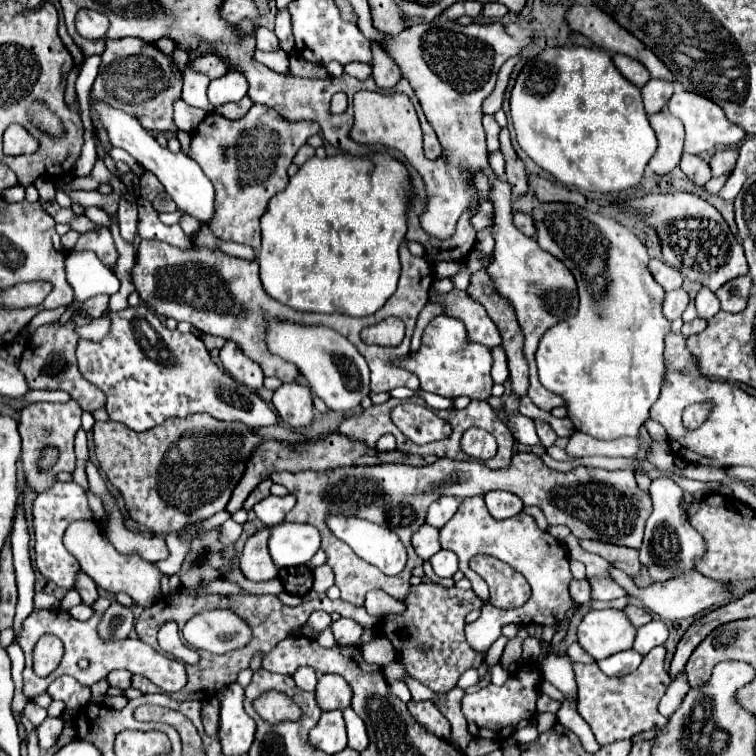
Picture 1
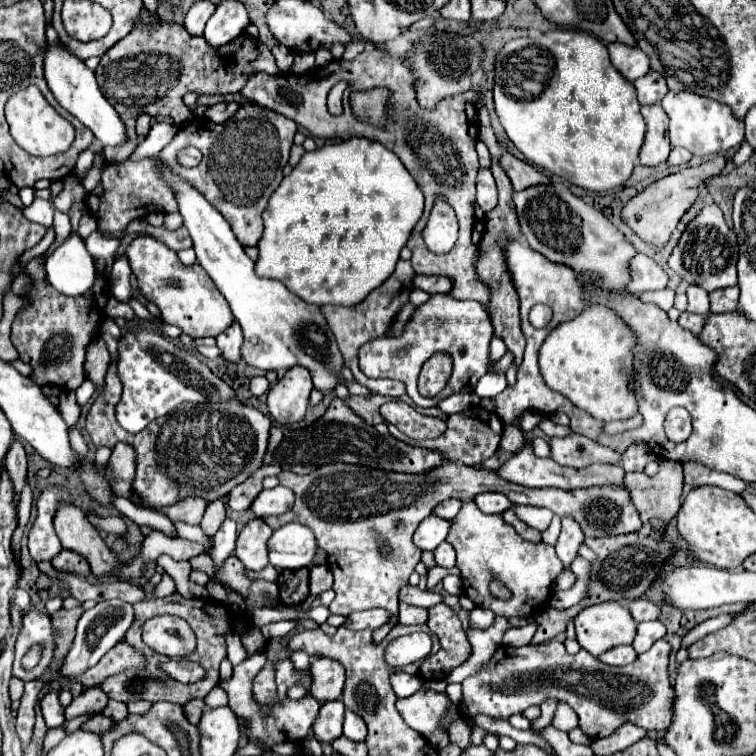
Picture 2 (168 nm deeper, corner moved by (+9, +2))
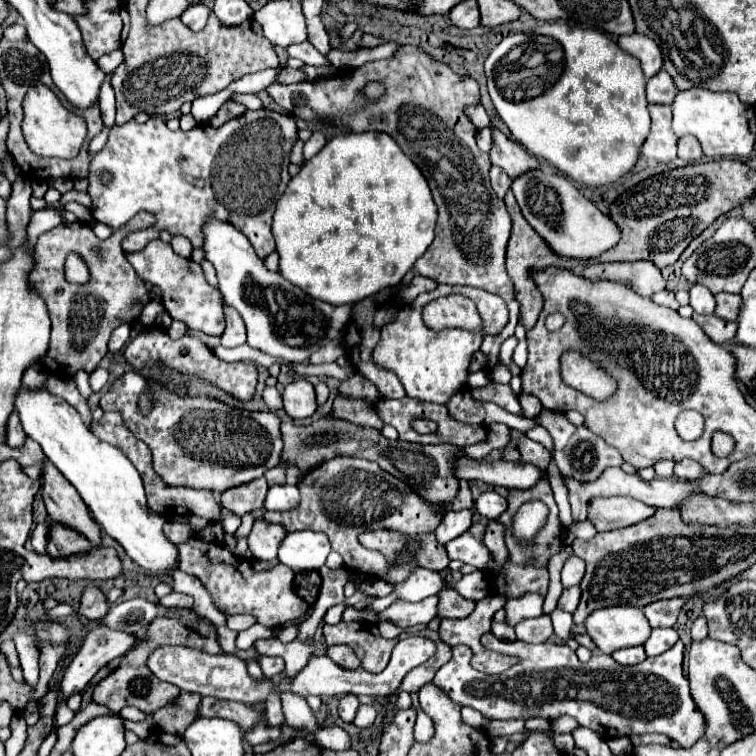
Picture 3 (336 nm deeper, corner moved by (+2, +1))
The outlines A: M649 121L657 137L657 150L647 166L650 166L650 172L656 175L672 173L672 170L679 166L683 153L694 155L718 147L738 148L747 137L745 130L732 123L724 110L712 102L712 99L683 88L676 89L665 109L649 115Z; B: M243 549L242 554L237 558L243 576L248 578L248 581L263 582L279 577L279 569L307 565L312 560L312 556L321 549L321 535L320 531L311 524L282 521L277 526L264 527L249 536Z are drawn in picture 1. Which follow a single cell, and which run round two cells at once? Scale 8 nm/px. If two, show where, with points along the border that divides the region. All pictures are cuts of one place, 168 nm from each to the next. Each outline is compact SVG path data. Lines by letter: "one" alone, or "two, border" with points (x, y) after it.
A: two, border (666, 107), (683, 126), (683, 152)
B: two, border (271, 527), (267, 545), (269, 556), (278, 569)

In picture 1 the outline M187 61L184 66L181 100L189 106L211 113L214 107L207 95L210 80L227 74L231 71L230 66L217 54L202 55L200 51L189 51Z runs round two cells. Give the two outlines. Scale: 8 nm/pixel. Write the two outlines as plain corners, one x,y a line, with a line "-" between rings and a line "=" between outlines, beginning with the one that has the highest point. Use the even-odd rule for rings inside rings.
189,51
188,62
184,66
183,76
183,90
181,100
186,102
189,106
204,109
207,113
214,110
207,95
207,88
210,83
210,78
204,73
194,71
190,65
197,58
200,58
202,53
200,51
=
217,54
202,55
191,63
190,67
194,71
206,74
210,79
218,79
227,74
228,71
231,71
227,62
217,56

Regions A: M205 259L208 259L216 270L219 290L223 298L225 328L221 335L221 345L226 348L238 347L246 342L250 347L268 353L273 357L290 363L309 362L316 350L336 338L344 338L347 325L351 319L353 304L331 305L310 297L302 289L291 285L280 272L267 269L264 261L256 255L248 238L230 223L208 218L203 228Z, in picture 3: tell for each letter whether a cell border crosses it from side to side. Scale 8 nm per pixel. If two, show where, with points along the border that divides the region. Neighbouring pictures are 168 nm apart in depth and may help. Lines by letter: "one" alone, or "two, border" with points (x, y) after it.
A: two, border (223, 304), (231, 306), (241, 317), (246, 329), (247, 341)

